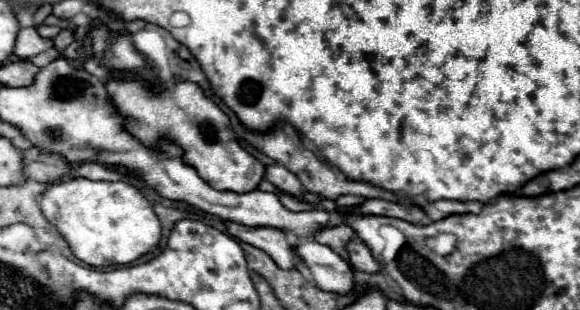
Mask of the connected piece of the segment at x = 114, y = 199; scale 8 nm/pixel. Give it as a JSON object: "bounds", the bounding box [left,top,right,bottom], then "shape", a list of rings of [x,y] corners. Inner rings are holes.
{"bounds":[41,177,161,267],"shape":[[[83,177],[53,183],[41,195],[45,219],[63,235],[71,253],[93,267],[125,265],[151,253],[161,239],[161,223],[137,187],[125,181],[89,181]]]}

